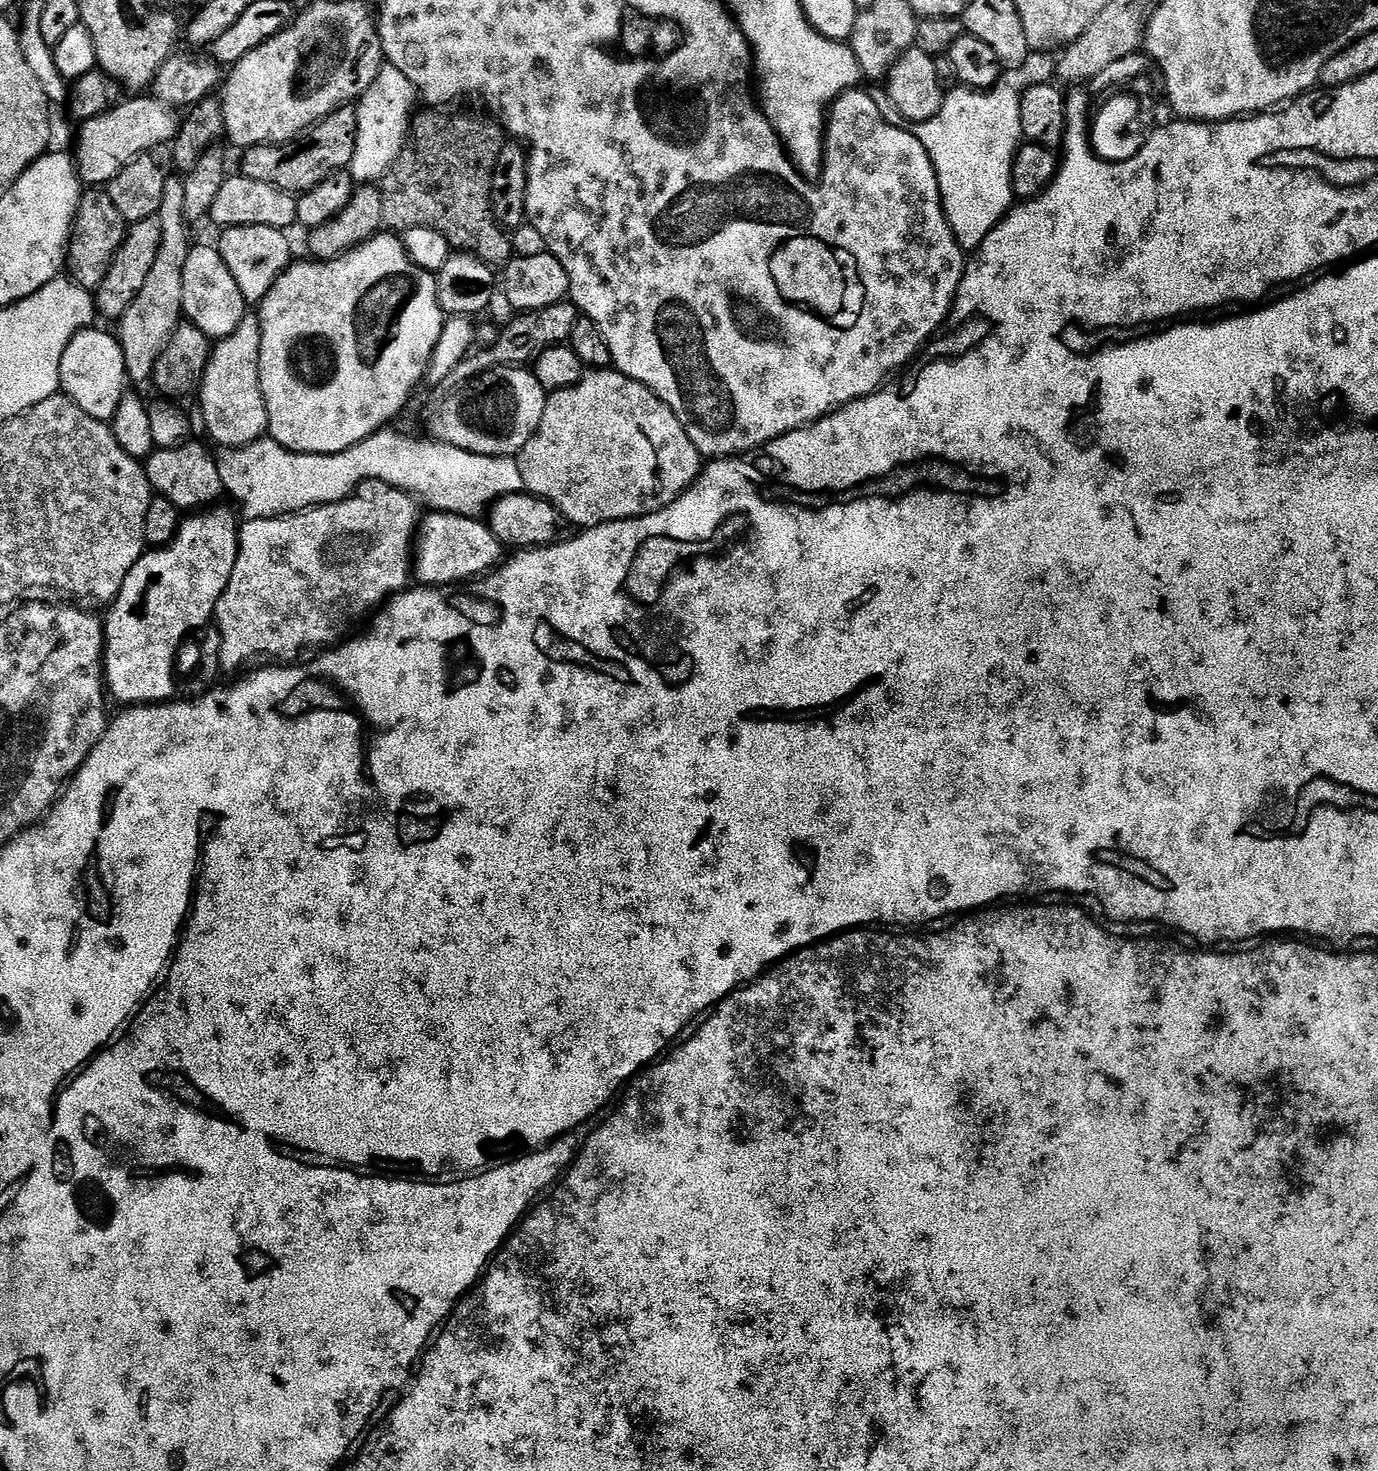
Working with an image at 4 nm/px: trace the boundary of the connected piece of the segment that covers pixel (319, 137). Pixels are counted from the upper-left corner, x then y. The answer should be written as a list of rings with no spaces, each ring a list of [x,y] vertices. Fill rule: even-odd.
[[[355,107],[335,108],[324,120],[319,120],[287,144],[259,144],[243,149],[239,171],[246,178],[254,178],[254,182],[270,182],[270,186],[278,186],[283,192],[303,194],[314,190],[314,186],[330,178],[330,174],[345,171],[351,165],[357,134]]]

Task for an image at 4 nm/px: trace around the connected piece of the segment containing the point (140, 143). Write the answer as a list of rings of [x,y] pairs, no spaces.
[[[148,94],[128,98],[125,104],[117,103],[98,118],[90,118],[79,125],[74,151],[76,172],[85,185],[107,186],[137,156],[151,153],[159,144],[167,145],[175,140],[181,121],[177,109]]]

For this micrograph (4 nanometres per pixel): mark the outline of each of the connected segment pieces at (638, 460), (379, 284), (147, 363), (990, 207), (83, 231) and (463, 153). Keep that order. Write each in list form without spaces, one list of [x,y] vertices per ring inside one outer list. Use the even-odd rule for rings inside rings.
[[[615,370],[589,371],[584,379],[574,386],[551,393],[538,430],[530,438],[530,442],[526,442],[526,446],[519,456],[515,457],[515,461],[518,470],[522,470],[522,482],[525,489],[531,495],[541,496],[546,502],[550,502],[560,511],[561,517],[567,523],[569,520],[572,524],[580,524],[576,526],[581,529],[592,528],[596,524],[605,524],[611,520],[633,520],[639,516],[654,514],[658,510],[670,506],[670,502],[678,499],[699,478],[702,467],[700,451],[694,446],[694,442],[690,442],[690,434],[686,434],[682,422],[678,422],[674,410],[670,410],[670,406],[666,406],[666,402],[662,402],[662,398],[654,395],[645,384],[632,380],[626,374]]]
[[[374,235],[365,244],[351,248],[350,251],[334,257],[333,260],[303,259],[297,259],[289,264],[285,272],[280,273],[274,286],[270,286],[270,290],[258,304],[258,308],[260,308],[258,309],[260,333],[262,334],[260,385],[268,415],[267,435],[271,440],[278,442],[283,448],[288,448],[292,452],[333,456],[342,450],[350,450],[350,446],[362,442],[367,436],[372,436],[385,426],[391,425],[388,423],[407,406],[408,398],[415,390],[416,383],[425,379],[428,361],[435,350],[435,346],[438,345],[439,335],[442,334],[446,317],[438,302],[436,276],[412,263],[411,258],[408,257],[408,251],[404,249],[404,241],[399,235]]]
[[[165,179],[162,206],[160,207],[160,245],[158,256],[154,258],[154,266],[150,266],[150,274],[146,274],[146,282],[142,282],[142,290],[130,302],[130,306],[122,313],[118,321],[118,339],[125,358],[126,376],[132,384],[147,385],[152,379],[153,364],[161,349],[164,348],[172,331],[182,322],[184,303],[182,302],[182,270],[186,266],[186,258],[190,241],[188,228],[190,222],[183,214],[185,195],[183,179]]]
[[[1001,82],[995,88],[987,90],[956,86],[945,95],[942,110],[938,110],[934,118],[915,125],[918,142],[926,146],[926,154],[930,154],[930,162],[936,171],[948,225],[962,250],[979,248],[986,234],[990,234],[990,230],[994,230],[994,226],[1000,224],[1000,219],[1008,213],[1008,209],[1013,207],[1012,160],[1024,135],[1020,97],[1021,93],[1015,92],[1007,82]]]
[[[85,191],[76,205],[76,220],[72,223],[72,234],[68,237],[66,268],[72,271],[69,272],[71,279],[89,290],[99,288],[124,240],[125,231],[126,221],[122,214],[118,214],[118,210],[112,208],[107,191]]]
[[[420,110],[413,115],[400,157],[394,161],[384,179],[379,181],[384,228],[396,234],[403,234],[406,229],[418,226],[433,228],[448,239],[453,249],[470,252],[493,270],[502,270],[512,261],[514,253],[511,235],[492,215],[491,179],[494,178],[499,151],[506,141],[505,129],[488,114],[475,116],[472,112],[452,112],[456,110],[424,111],[428,112]]]

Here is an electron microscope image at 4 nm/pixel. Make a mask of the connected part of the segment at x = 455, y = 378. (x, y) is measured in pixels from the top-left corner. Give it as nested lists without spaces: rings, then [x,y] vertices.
[[[571,299],[558,302],[554,306],[546,306],[546,310],[537,312],[521,312],[511,317],[505,328],[499,329],[496,341],[492,344],[483,345],[479,350],[467,355],[464,360],[458,362],[454,370],[447,375],[445,385],[449,389],[459,388],[470,378],[481,376],[491,368],[511,368],[513,366],[528,366],[535,361],[541,352],[548,348],[555,348],[557,344],[568,341],[574,330],[574,322],[578,319],[578,309]]]

